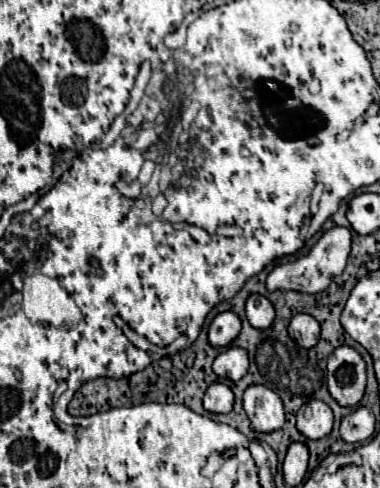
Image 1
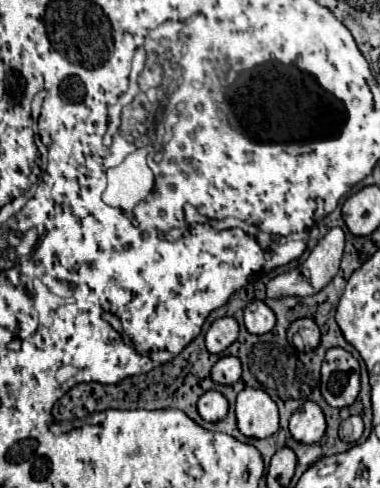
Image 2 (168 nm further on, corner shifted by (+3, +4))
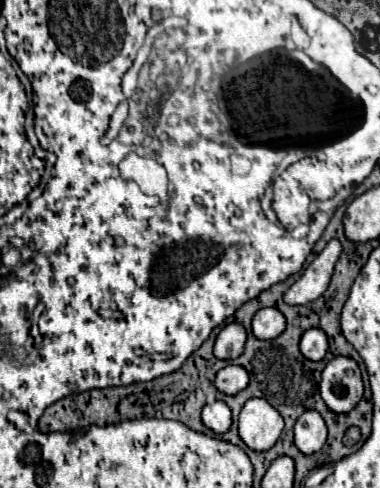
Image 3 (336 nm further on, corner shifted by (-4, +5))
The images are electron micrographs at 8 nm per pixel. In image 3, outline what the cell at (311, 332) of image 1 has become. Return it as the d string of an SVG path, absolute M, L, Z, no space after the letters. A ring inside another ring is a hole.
M308 329L304 337L300 339L300 353L306 359L320 361L328 351L328 337L324 337L322 329Z

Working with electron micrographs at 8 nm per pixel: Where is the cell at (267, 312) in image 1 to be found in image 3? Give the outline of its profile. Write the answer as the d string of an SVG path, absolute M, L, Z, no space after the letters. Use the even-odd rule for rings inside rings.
M262 307L256 311L252 319L252 331L258 339L272 339L278 337L286 327L284 315L278 309L272 307Z

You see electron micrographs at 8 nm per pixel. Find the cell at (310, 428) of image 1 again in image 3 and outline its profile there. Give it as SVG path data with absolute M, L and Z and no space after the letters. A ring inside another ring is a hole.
M308 409L308 413L302 413L294 425L294 443L304 453L316 453L324 447L328 437L328 429L320 413L316 409Z

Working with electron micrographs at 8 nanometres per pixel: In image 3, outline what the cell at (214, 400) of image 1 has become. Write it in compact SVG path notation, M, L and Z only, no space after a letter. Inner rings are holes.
M214 401L204 405L202 409L202 421L206 427L210 427L216 433L226 433L232 423L232 413L224 401Z

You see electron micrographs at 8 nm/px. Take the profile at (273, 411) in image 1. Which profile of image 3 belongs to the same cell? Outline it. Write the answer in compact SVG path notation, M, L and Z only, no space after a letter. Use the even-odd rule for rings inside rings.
M252 397L244 403L240 411L238 433L242 441L254 451L270 449L284 429L284 419L268 401L260 397Z

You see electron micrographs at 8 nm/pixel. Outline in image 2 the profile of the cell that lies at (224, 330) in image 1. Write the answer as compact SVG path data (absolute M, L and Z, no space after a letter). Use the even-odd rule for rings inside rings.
M225 316L225 318L219 318L211 324L207 336L205 336L205 342L207 342L207 350L211 354L221 354L225 352L235 340L237 340L237 334L239 334L239 324Z

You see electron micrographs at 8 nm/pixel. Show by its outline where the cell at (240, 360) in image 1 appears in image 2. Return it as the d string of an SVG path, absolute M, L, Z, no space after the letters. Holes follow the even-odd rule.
M223 356L213 368L211 378L217 384L235 384L241 378L241 362L233 356Z

